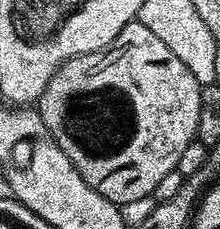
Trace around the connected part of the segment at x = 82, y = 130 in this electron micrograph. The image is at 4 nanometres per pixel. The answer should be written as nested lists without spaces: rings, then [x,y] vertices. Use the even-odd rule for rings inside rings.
[[[135,20],[118,33],[116,40],[112,40],[110,46],[106,46],[103,50],[97,50],[91,54],[81,54],[75,58],[69,58],[68,61],[62,63],[58,67],[58,71],[52,76],[52,80],[48,80],[44,92],[37,100],[36,109],[39,116],[42,117],[45,133],[49,135],[55,146],[59,146],[62,149],[64,156],[68,156],[68,160],[74,165],[76,172],[80,172],[82,179],[98,192],[100,196],[114,202],[115,205],[121,208],[124,204],[132,204],[132,200],[144,200],[151,197],[156,184],[160,184],[161,178],[168,176],[168,172],[177,170],[178,161],[184,153],[184,148],[188,148],[188,144],[195,142],[198,136],[200,92],[202,88],[203,86],[198,83],[196,76],[192,76],[192,72],[188,72],[188,68],[184,68],[183,62],[150,29],[144,28],[142,22]]]

